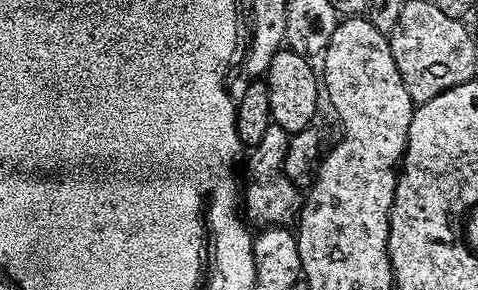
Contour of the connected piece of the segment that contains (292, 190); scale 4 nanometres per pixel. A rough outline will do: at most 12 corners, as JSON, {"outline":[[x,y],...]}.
{"outline":[[272,122],[249,149],[245,219],[289,225],[299,185],[284,174],[291,133]]}

